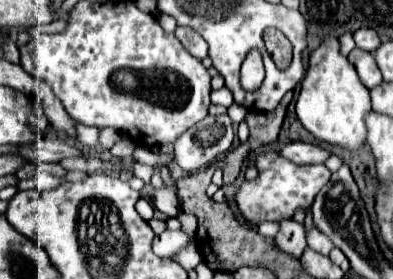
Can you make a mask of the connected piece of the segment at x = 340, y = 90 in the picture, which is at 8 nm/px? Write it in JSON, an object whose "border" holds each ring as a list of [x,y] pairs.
{"border":[[[329,36],[329,40],[323,40],[313,52],[309,52],[307,72],[301,82],[301,92],[297,98],[299,122],[319,140],[357,150],[365,144],[367,138],[363,118],[369,112],[369,108],[371,108],[369,90],[361,84],[347,56],[341,54],[339,40],[335,36]]]}

